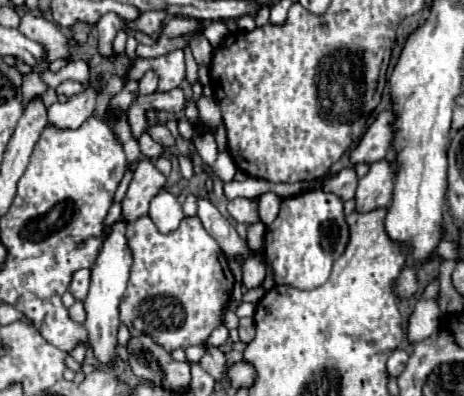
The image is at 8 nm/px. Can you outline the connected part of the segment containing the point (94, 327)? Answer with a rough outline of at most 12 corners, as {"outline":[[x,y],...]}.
{"outline":[[128,222],[102,244],[86,306],[90,348],[114,358],[120,300],[130,270]]}

